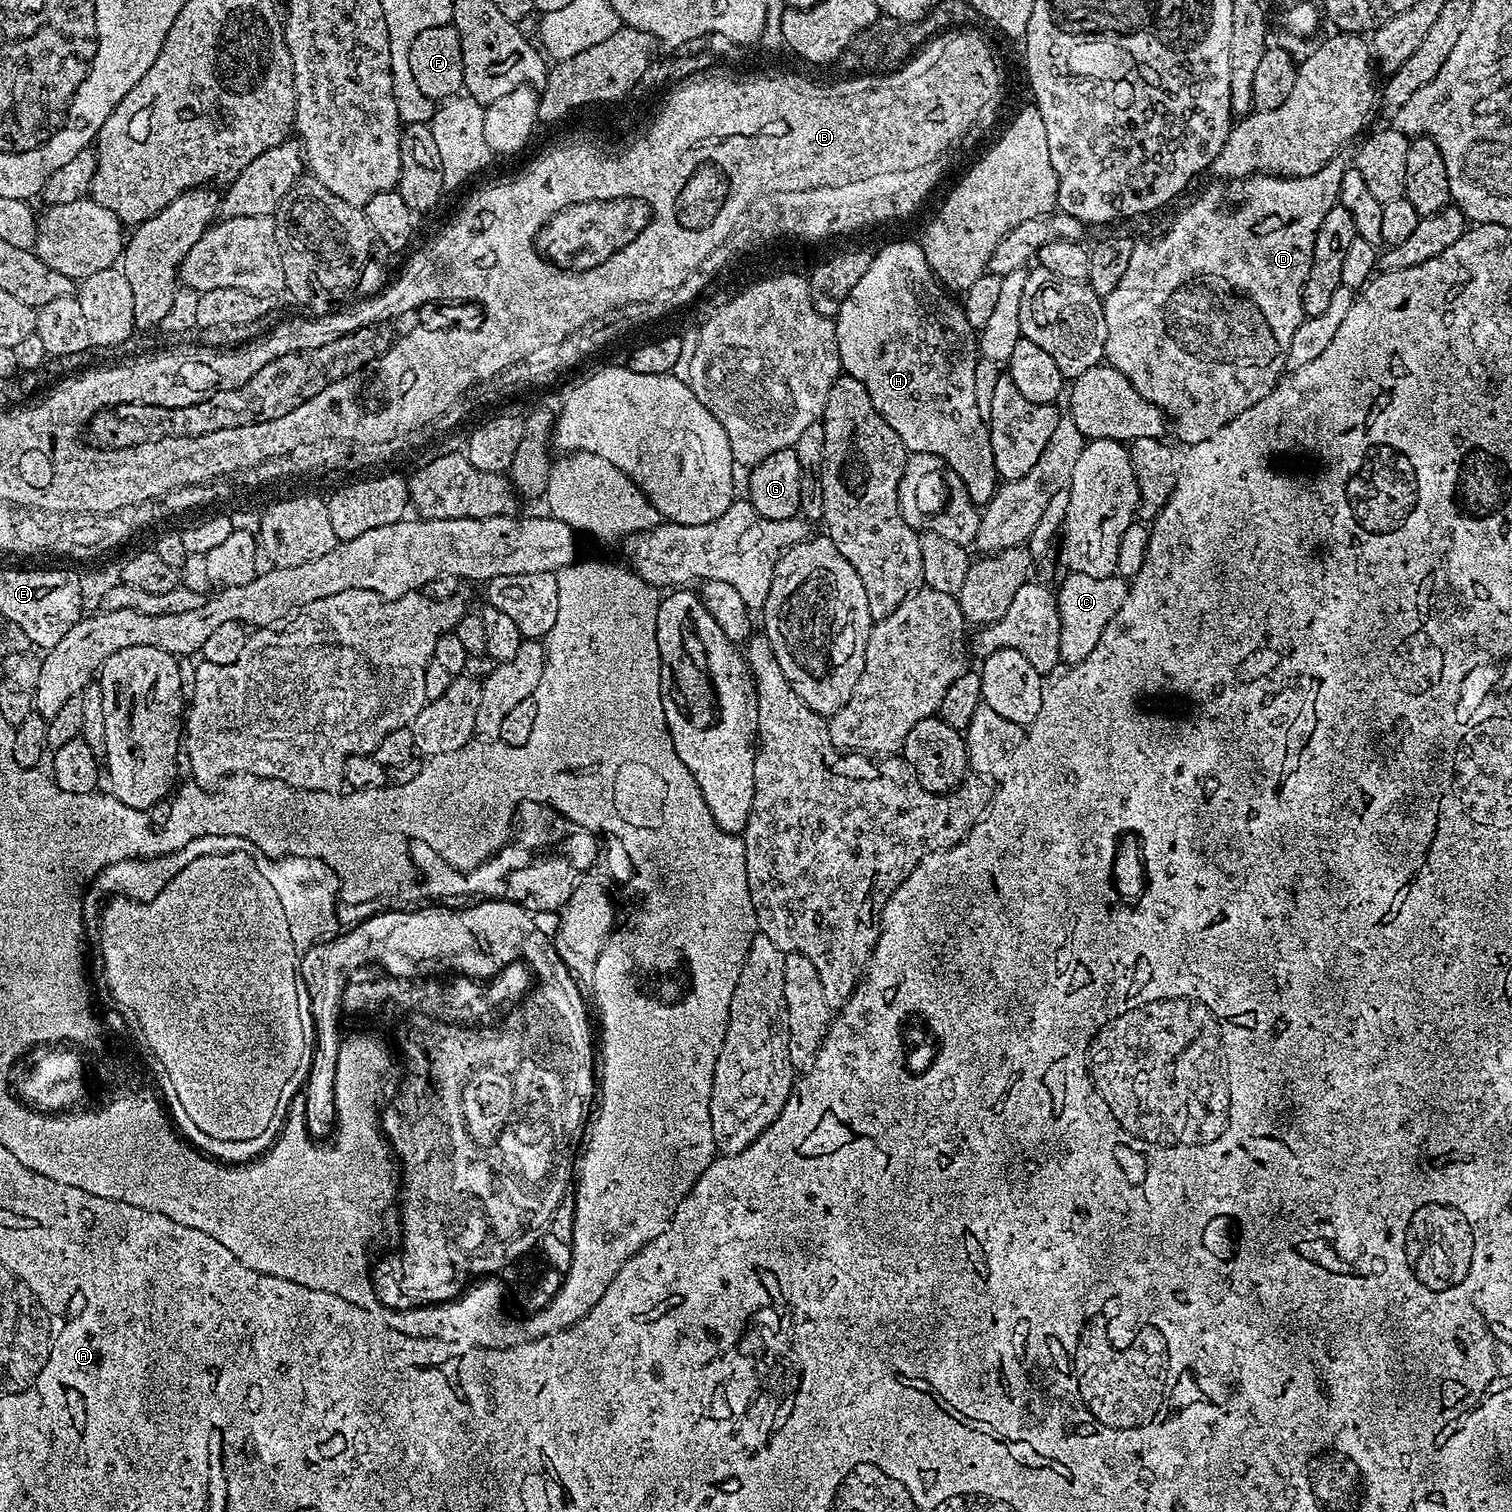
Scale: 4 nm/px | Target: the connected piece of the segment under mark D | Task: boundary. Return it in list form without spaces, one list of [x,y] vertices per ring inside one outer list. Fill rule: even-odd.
[[[1337,158],[1331,160],[1326,166],[1322,166],[1322,170],[1318,170],[1309,176],[1269,176],[1267,174],[1257,174],[1254,176],[1243,176],[1240,180],[1224,180],[1223,182],[1212,182],[1209,188],[1204,188],[1172,221],[1168,224],[1168,229],[1161,236],[1156,236],[1153,240],[1136,240],[1134,246],[1134,254],[1130,254],[1130,263],[1126,266],[1126,274],[1122,274],[1122,282],[1118,282],[1118,286],[1114,286],[1114,290],[1110,290],[1108,296],[1103,297],[1104,313],[1106,314],[1106,346],[1104,354],[1107,363],[1123,373],[1125,377],[1140,394],[1152,404],[1159,405],[1163,408],[1169,417],[1176,419],[1176,424],[1180,427],[1180,436],[1185,440],[1185,445],[1191,446],[1202,442],[1206,438],[1210,438],[1210,434],[1214,434],[1218,430],[1222,430],[1222,426],[1226,426],[1237,416],[1242,414],[1242,410],[1246,410],[1250,406],[1254,406],[1254,402],[1262,402],[1262,398],[1266,398],[1266,394],[1270,394],[1270,390],[1276,388],[1276,383],[1280,381],[1281,376],[1285,375],[1288,368],[1288,351],[1290,350],[1290,342],[1294,339],[1294,330],[1298,330],[1298,326],[1306,317],[1304,315],[1304,283],[1310,274],[1310,266],[1314,258],[1314,238],[1318,234],[1318,226],[1322,226],[1322,218],[1326,218],[1327,212],[1338,203],[1340,199],[1340,183],[1342,182],[1342,174],[1346,167],[1345,161]]]

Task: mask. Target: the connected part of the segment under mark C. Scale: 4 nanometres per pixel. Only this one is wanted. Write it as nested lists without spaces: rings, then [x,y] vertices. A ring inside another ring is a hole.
[[[1068,572],[1060,587],[1055,589],[1056,605],[1060,614],[1060,659],[1071,666],[1082,662],[1094,646],[1098,646],[1098,638],[1102,638],[1102,630],[1118,614],[1118,606],[1126,602],[1129,581],[1117,574],[1106,578],[1090,578],[1090,574]]]

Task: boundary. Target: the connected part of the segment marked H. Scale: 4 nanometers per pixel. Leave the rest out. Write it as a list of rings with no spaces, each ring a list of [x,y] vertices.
[[[892,240],[889,244],[882,245],[880,249],[875,249],[866,274],[862,274],[862,278],[858,278],[858,286],[854,286],[854,290],[850,290],[846,302],[842,302],[840,312],[834,318],[840,367],[847,375],[858,378],[858,382],[862,382],[862,386],[866,386],[866,394],[870,394],[870,402],[874,406],[874,410],[878,410],[878,414],[882,414],[882,418],[886,418],[886,422],[890,422],[894,434],[898,434],[898,438],[902,438],[902,442],[909,453],[925,451],[940,456],[949,469],[952,467],[960,475],[959,483],[967,488],[968,493],[972,495],[972,501],[977,506],[983,506],[996,493],[998,477],[994,464],[994,450],[990,446],[986,416],[985,413],[978,410],[978,398],[974,394],[974,370],[978,359],[978,336],[970,326],[963,307],[957,301],[955,304],[947,295],[951,296],[944,285],[936,279],[936,275],[932,273],[931,266],[926,262],[924,249],[917,241],[915,244],[912,240]]]

